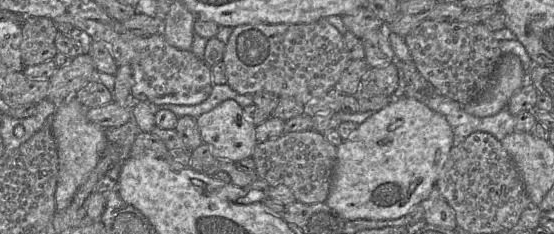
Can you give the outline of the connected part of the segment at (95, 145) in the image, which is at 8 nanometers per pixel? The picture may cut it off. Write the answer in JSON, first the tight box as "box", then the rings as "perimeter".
{"box":[52,96,107,211],"perimeter":[[[72,96],[59,104],[53,114],[52,132],[58,152],[58,180],[55,191],[57,211],[65,209],[71,203],[79,187],[96,167],[107,144],[106,128],[90,122],[86,115],[87,110],[87,107]]]}

